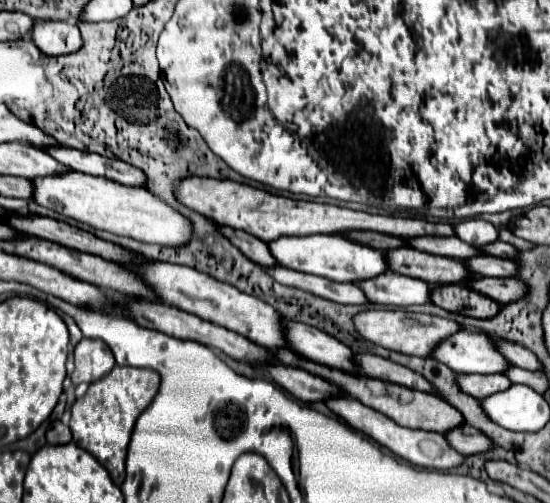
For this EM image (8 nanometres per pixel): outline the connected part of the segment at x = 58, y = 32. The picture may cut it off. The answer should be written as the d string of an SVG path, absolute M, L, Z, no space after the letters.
M35 21L29 39L45 55L67 55L81 49L79 27L67 27L63 21Z

